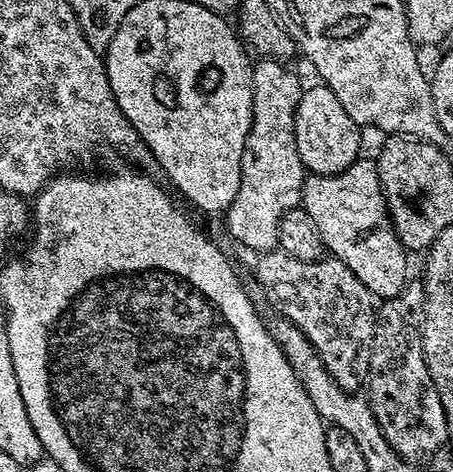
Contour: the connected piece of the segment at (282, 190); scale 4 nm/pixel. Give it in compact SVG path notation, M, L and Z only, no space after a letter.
M258 59L253 62L250 74L252 87L252 119L248 139L244 143L242 170L240 171L240 191L236 199L227 207L224 220L230 233L246 249L255 249L255 254L269 253L278 244L278 228L288 211L299 208L302 199L302 183L308 174L302 165L300 151L296 151L296 131L294 112L302 98L304 82L290 70L289 64L273 59Z

